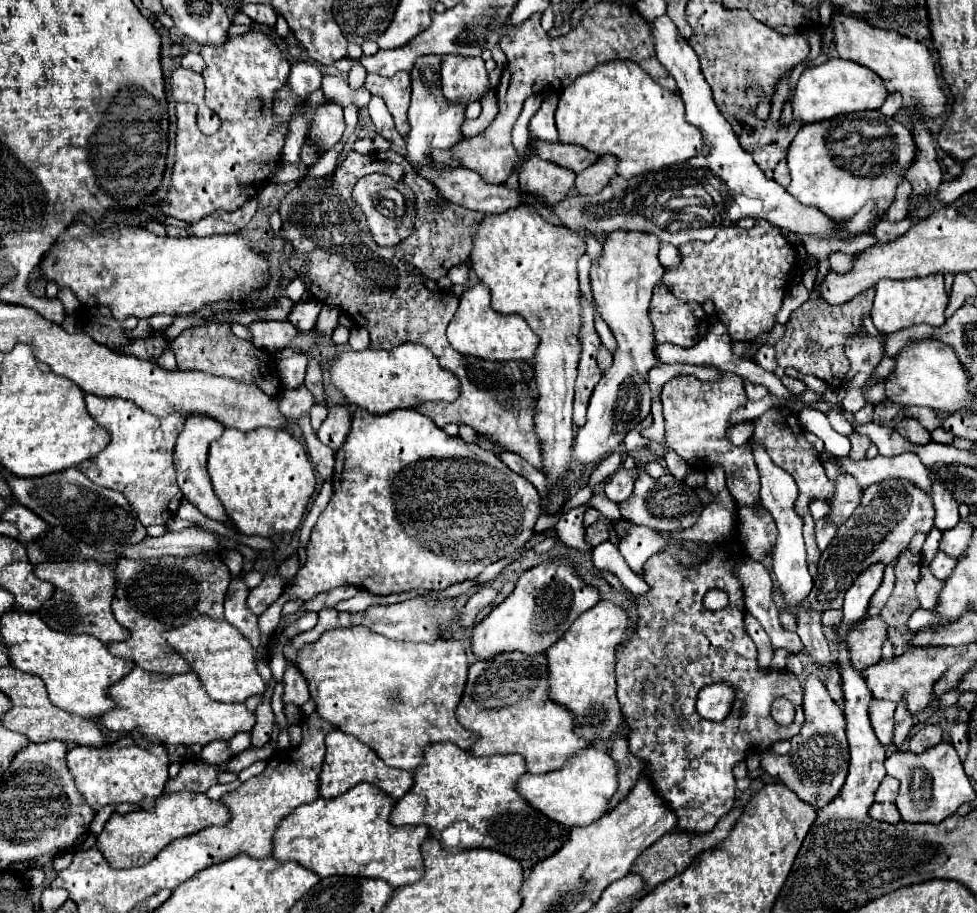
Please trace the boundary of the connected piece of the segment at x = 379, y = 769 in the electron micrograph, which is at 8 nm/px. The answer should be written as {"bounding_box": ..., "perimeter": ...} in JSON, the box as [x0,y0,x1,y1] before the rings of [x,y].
{"bounding_box":[319,730,413,800],"perimeter":[[[333,730],[333,732],[327,734],[325,746],[327,746],[327,756],[325,756],[325,762],[323,762],[321,776],[319,776],[321,798],[335,798],[335,796],[347,792],[349,788],[357,786],[359,782],[373,782],[383,792],[387,792],[389,796],[399,800],[413,786],[413,774],[411,772],[407,772],[407,770],[403,772],[403,770],[385,766],[385,762],[381,762],[381,758],[377,758],[377,754],[369,746],[365,746],[359,738],[353,738],[351,734],[345,734],[341,730]]]}

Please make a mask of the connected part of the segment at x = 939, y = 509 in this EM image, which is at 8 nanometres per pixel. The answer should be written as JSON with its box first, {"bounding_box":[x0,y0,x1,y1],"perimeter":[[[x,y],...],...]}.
{"bounding_box":[933,480,959,530],"perimeter":[[[937,480],[933,482],[933,506],[935,506],[935,526],[939,530],[949,530],[959,524],[959,504],[949,490],[945,490]]]}

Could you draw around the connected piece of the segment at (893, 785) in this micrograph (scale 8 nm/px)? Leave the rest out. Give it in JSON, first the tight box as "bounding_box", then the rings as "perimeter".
{"bounding_box":[875,776,899,802],"perimeter":[[[885,776],[879,790],[875,792],[875,802],[895,802],[899,792],[899,782],[891,776]]]}

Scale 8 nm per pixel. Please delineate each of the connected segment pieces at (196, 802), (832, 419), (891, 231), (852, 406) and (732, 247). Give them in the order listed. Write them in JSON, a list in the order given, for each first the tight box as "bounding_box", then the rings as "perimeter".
[{"bounding_box":[97,792,231,866],"perimeter":[[[177,792],[177,794],[161,794],[155,802],[153,810],[137,810],[125,816],[113,814],[103,832],[97,836],[97,846],[107,858],[111,866],[145,866],[149,864],[159,850],[183,836],[199,832],[207,826],[225,826],[231,820],[229,808],[221,800],[211,800],[205,792]]]},{"bounding_box":[827,409,854,437],"perimeter":[[[834,409],[827,415],[827,417],[833,429],[840,434],[849,437],[854,432],[853,427],[838,409]]]},{"bounding_box":[873,220,911,244],"perimeter":[[[881,220],[881,222],[875,226],[873,236],[877,238],[877,244],[885,244],[885,242],[897,240],[897,238],[899,238],[899,236],[903,236],[909,228],[911,228],[911,222],[909,222],[909,220],[903,220],[903,222],[889,222],[889,220]]]},{"bounding_box":[843,388,865,413],"perimeter":[[[861,388],[848,389],[843,399],[843,408],[851,413],[856,413],[865,405],[865,398]]]},{"bounding_box":[663,220,797,342],"perimeter":[[[757,220],[757,224],[751,230],[739,226],[727,226],[721,228],[711,242],[687,242],[679,248],[679,252],[683,258],[679,268],[667,270],[663,276],[663,284],[669,286],[677,298],[699,304],[703,304],[705,300],[713,300],[715,314],[727,326],[731,340],[753,342],[771,330],[777,312],[781,310],[785,292],[789,290],[787,286],[791,284],[791,276],[797,268],[795,248],[785,240],[785,234],[781,230],[769,228],[765,234],[765,220]]]}]

